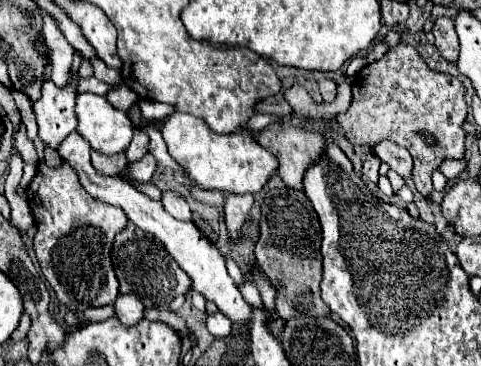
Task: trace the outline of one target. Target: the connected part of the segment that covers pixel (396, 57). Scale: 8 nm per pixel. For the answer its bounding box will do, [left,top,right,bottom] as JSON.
[337,42,465,196]

